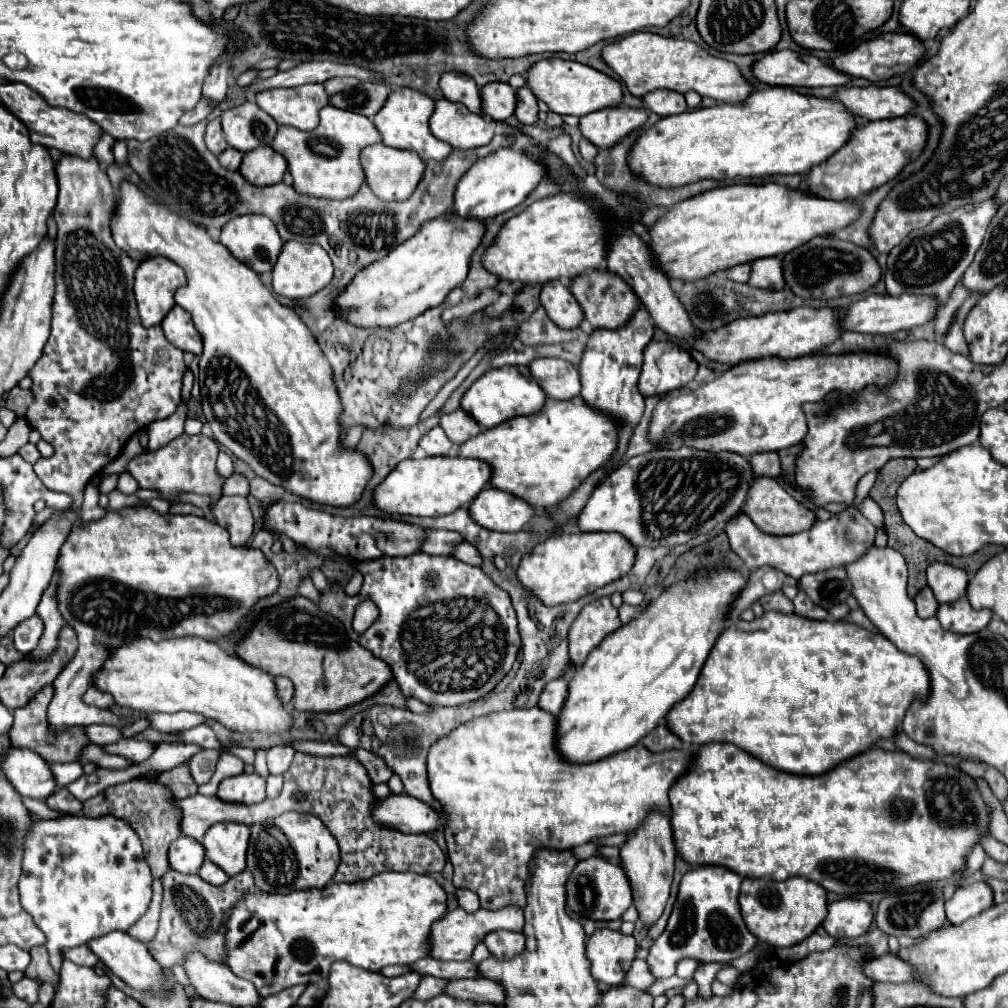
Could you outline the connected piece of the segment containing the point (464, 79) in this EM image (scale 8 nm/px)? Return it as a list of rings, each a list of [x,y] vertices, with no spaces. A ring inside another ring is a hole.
[[[446,72],[440,80],[440,88],[444,92],[444,98],[450,102],[460,102],[470,112],[482,114],[482,100],[480,100],[480,88],[470,80],[470,76],[460,74],[460,72]]]

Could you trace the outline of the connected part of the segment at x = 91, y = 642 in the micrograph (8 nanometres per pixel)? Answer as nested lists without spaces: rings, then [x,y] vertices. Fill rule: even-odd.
[[[150,506],[108,510],[100,520],[74,524],[64,540],[64,546],[60,548],[56,566],[60,572],[56,586],[58,610],[78,634],[78,650],[52,682],[54,698],[48,706],[48,728],[54,734],[86,724],[110,724],[116,728],[132,724],[130,718],[121,719],[109,710],[94,708],[82,702],[82,694],[86,692],[86,686],[90,686],[90,676],[102,668],[110,646],[120,646],[124,640],[140,636],[156,642],[186,636],[200,636],[204,640],[230,636],[238,630],[238,626],[244,624],[244,614],[252,610],[258,598],[270,596],[278,588],[278,572],[260,550],[232,546],[228,532],[206,518],[192,514],[158,514]]]

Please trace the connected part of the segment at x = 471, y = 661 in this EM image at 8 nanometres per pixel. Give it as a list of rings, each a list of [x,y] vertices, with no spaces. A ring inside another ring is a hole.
[[[414,552],[404,558],[376,558],[366,562],[356,562],[356,570],[364,574],[364,586],[358,596],[348,596],[340,584],[328,580],[328,590],[320,592],[318,608],[334,618],[338,618],[348,636],[358,640],[374,656],[382,658],[398,682],[404,696],[414,696],[428,706],[458,706],[484,698],[512,668],[520,652],[518,620],[512,608],[510,596],[500,590],[478,566],[464,564],[452,556],[430,556],[424,552]],[[434,574],[434,584],[428,584],[428,576]],[[362,600],[372,600],[378,606],[378,618],[372,626],[356,634],[350,624],[354,618],[354,608]]]

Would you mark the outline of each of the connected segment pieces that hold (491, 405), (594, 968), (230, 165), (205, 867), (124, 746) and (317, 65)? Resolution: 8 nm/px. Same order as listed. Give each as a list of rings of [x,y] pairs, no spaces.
[[[506,366],[506,368],[488,370],[484,376],[480,376],[464,394],[462,410],[466,410],[482,428],[494,428],[514,416],[528,416],[540,412],[544,402],[546,402],[546,394],[538,386],[534,376],[528,372],[528,368]]]
[[[596,930],[586,940],[586,956],[590,960],[590,974],[594,980],[608,986],[620,986],[630,962],[634,960],[636,940],[616,930]]]
[[[226,148],[220,156],[218,156],[218,160],[220,160],[220,164],[224,166],[224,168],[228,168],[228,170],[238,170],[240,168],[240,162],[242,162],[242,152],[238,152],[238,150],[234,150],[234,148]]]
[[[206,860],[206,862],[202,864],[202,868],[198,870],[198,876],[200,876],[202,880],[214,884],[214,886],[220,886],[220,884],[224,884],[224,882],[228,880],[226,872],[222,872],[222,870],[220,870],[218,866],[214,866],[210,860]]]
[[[122,738],[121,740],[103,746],[104,751],[113,755],[120,755],[133,763],[140,763],[148,759],[155,750],[155,747],[145,740],[134,738]]]
[[[302,62],[286,72],[278,72],[266,80],[254,80],[246,94],[258,94],[262,90],[270,88],[294,88],[302,84],[314,84],[314,82],[326,82],[336,76],[354,76],[360,80],[374,80],[374,72],[368,72],[364,68],[352,66],[352,64],[334,64],[334,62]]]

